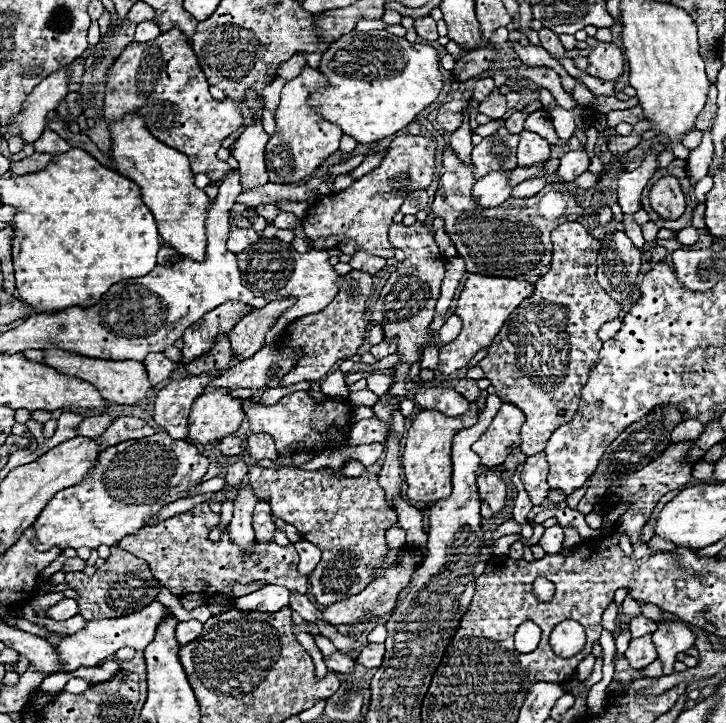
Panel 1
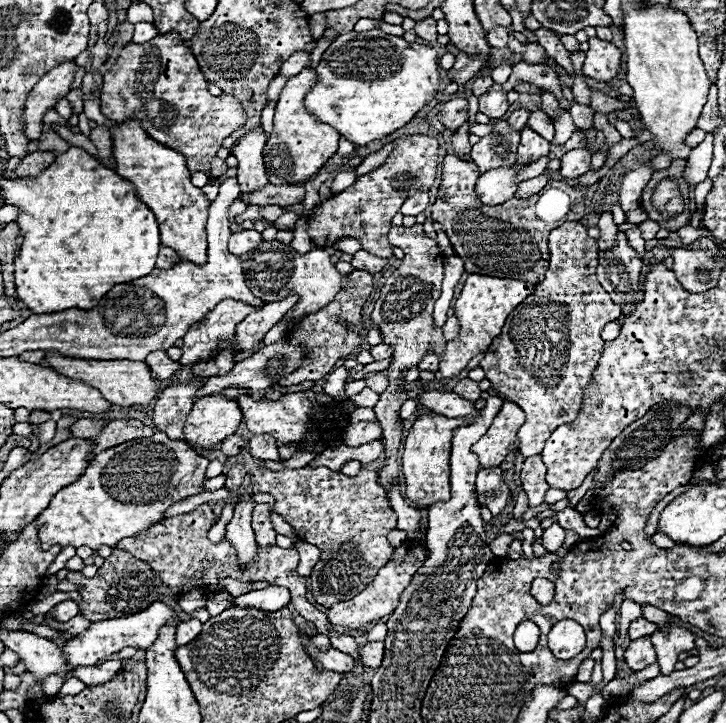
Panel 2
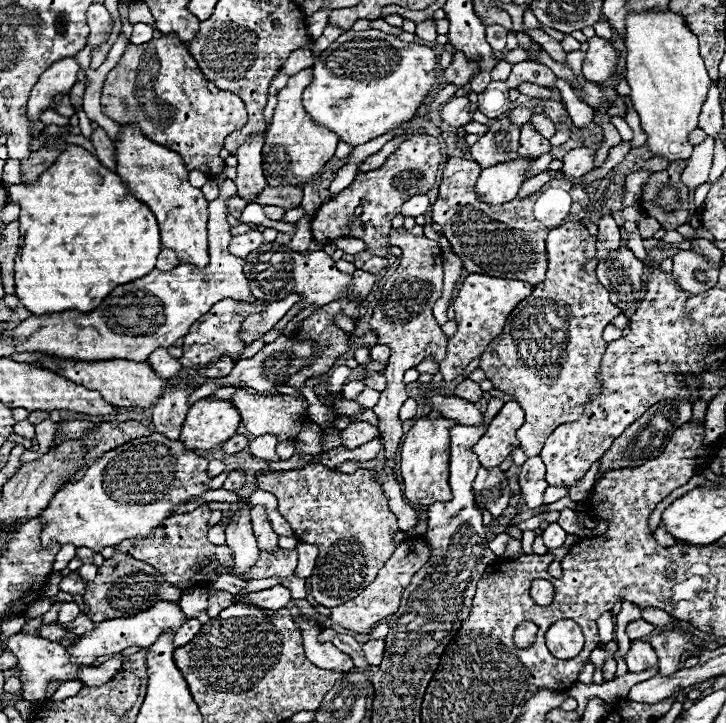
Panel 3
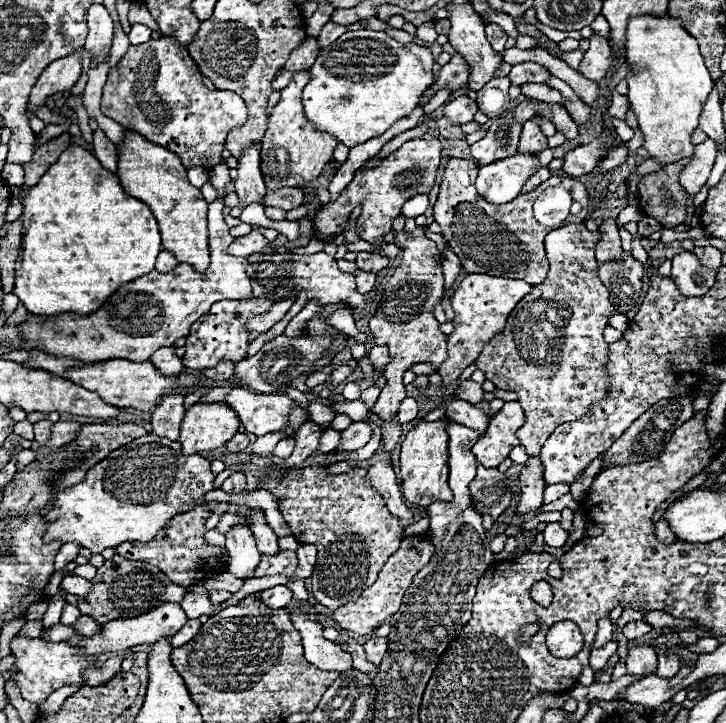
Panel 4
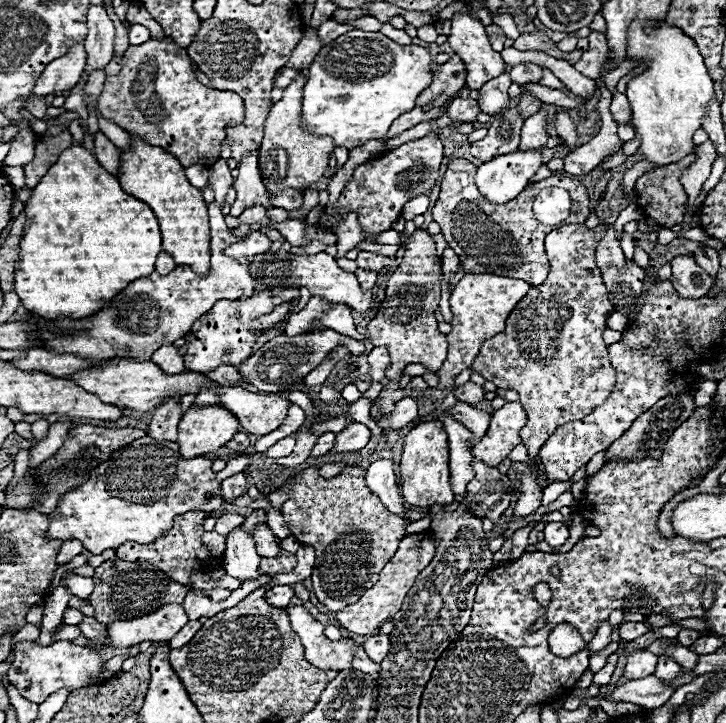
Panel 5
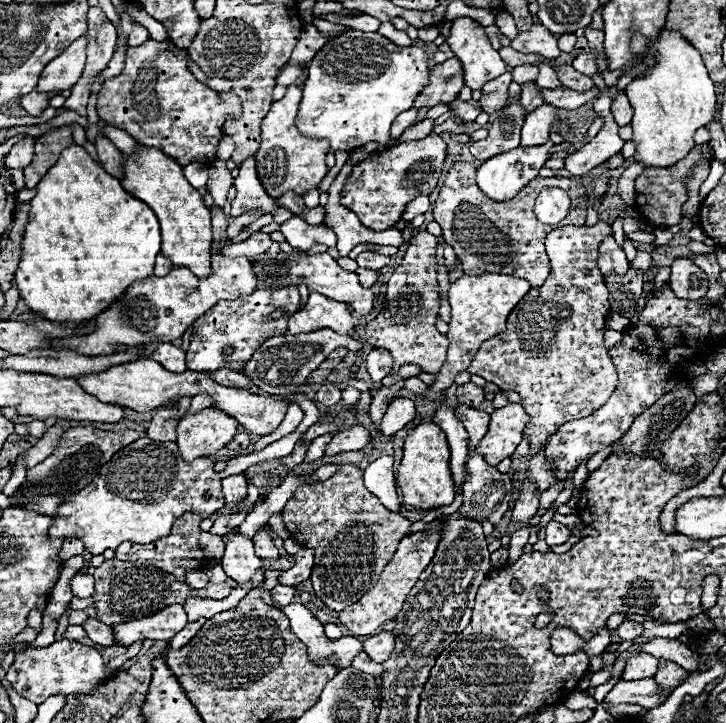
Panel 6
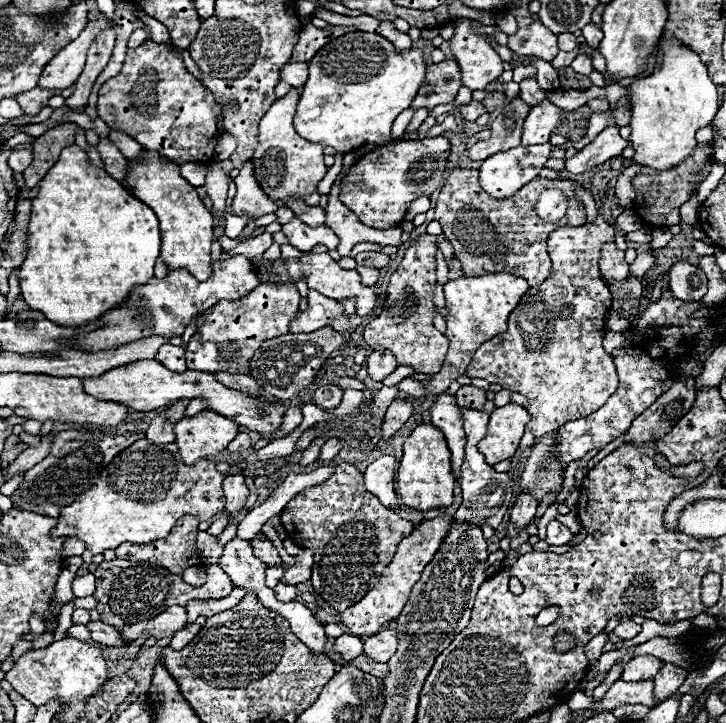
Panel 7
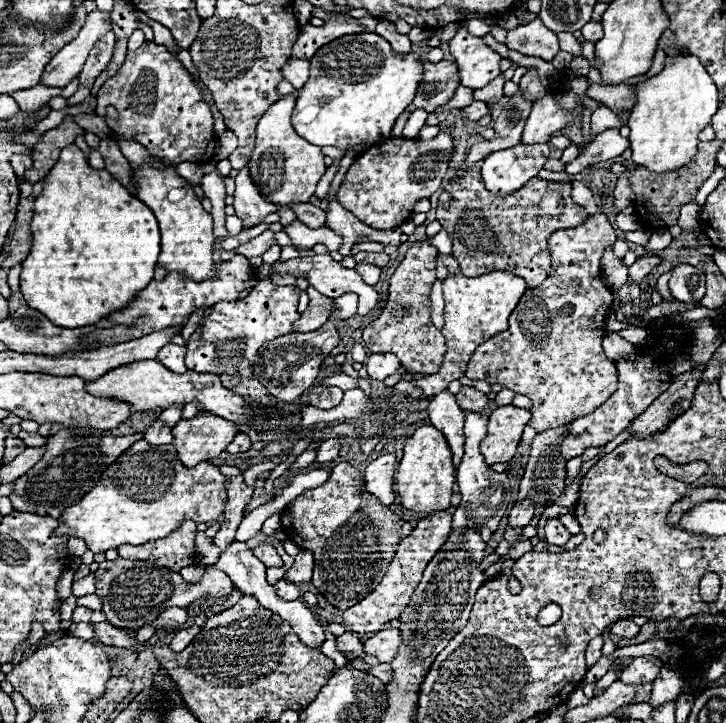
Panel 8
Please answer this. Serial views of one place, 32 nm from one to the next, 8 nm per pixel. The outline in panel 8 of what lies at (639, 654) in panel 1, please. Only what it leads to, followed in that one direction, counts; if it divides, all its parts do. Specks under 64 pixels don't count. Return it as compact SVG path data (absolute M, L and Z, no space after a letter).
M640 656L634 658L622 672L620 672L620 682L626 684L640 684L640 682L652 682L662 668L662 662L654 656Z

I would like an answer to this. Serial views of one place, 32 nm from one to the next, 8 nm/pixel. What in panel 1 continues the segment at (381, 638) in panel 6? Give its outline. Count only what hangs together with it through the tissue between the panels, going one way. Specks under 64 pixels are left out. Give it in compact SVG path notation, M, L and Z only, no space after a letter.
M368 644L358 654L356 662L362 664L364 668L378 668L382 664L382 656L384 656L384 644Z

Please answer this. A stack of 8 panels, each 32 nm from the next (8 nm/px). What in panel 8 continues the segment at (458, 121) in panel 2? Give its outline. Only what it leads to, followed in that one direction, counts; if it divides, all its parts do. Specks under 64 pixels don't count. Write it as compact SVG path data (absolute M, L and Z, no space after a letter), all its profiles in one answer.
M472 102L470 106L462 108L462 114L468 120L480 120L484 114L490 114L490 110L488 110L488 106L484 102Z

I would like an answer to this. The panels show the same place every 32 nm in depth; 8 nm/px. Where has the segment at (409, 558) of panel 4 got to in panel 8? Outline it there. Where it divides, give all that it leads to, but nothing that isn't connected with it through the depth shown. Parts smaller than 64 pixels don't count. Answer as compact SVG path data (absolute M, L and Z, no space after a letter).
M436 512L434 516L420 520L416 524L416 528L412 530L412 534L406 536L400 542L398 552L396 552L392 564L388 566L384 578L380 580L380 584L364 600L360 600L352 608L344 610L342 624L350 632L368 634L368 632L380 632L382 624L386 624L390 620L396 620L404 612L404 608L408 606L408 600L412 598L412 590L418 586L426 564L442 548L442 544L446 542L446 538L448 538L450 532L452 532L452 516L448 512Z

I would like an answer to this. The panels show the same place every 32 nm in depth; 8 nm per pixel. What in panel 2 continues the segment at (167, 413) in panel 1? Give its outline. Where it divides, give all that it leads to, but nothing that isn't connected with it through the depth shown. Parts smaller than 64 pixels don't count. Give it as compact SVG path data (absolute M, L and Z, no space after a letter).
M192 378L166 386L154 404L154 424L172 440L182 440L188 412L192 410L192 396L206 384L208 378Z

